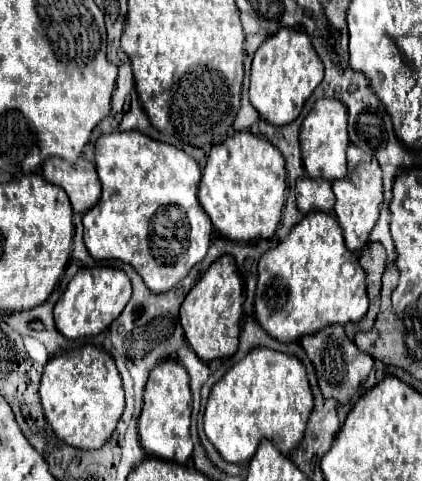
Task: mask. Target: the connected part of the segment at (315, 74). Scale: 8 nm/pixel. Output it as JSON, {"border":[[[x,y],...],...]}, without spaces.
{"border":[[[281,28],[277,34],[269,36],[255,52],[249,90],[251,104],[267,122],[275,126],[289,124],[299,116],[305,100],[313,94],[321,80],[323,64],[313,50],[309,36],[299,28]]]}

